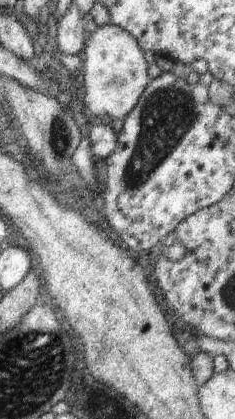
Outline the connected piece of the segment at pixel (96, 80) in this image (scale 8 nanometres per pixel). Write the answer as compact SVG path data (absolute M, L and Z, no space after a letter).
M116 25L98 26L95 32L87 35L81 57L81 67L85 69L80 81L81 103L88 118L93 122L111 123L125 120L151 82L149 64L135 38Z

